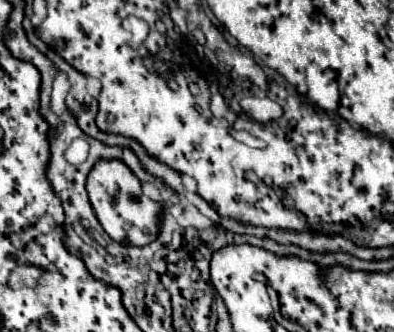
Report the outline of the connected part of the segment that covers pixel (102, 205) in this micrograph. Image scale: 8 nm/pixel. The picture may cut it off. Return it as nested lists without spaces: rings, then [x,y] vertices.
[[[99,160],[89,170],[85,188],[97,220],[115,242],[125,246],[147,246],[157,240],[165,206],[163,202],[155,202],[143,196],[141,180],[121,160]]]

